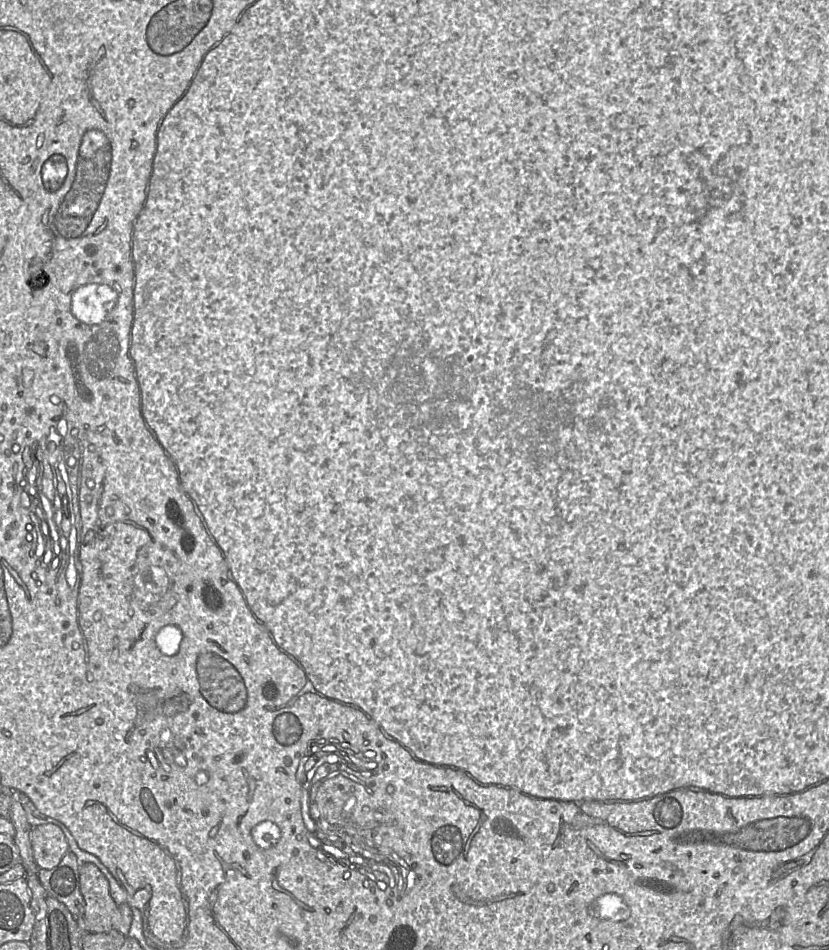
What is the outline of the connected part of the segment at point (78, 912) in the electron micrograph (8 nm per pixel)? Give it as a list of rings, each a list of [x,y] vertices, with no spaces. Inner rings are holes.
[[[68,851],[55,868],[38,870],[38,878],[47,896],[54,897],[64,904],[74,917],[83,916],[84,911],[79,867],[76,855]]]

